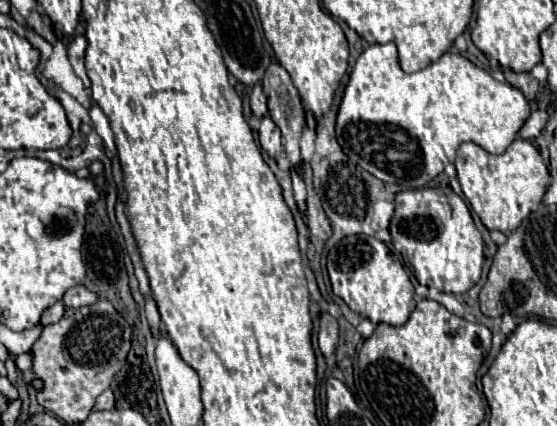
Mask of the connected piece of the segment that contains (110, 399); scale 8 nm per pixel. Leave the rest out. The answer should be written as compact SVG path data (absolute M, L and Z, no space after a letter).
M108 388L96 398L94 410L112 410L112 408L114 408L114 394L112 394L112 388Z

